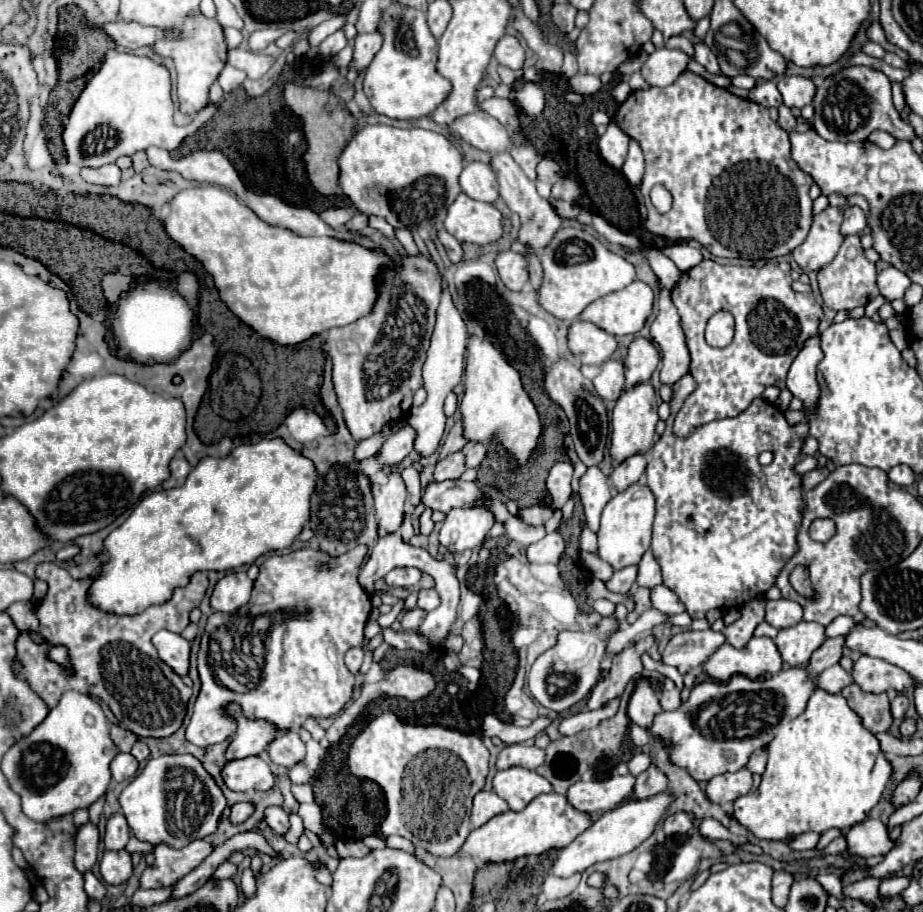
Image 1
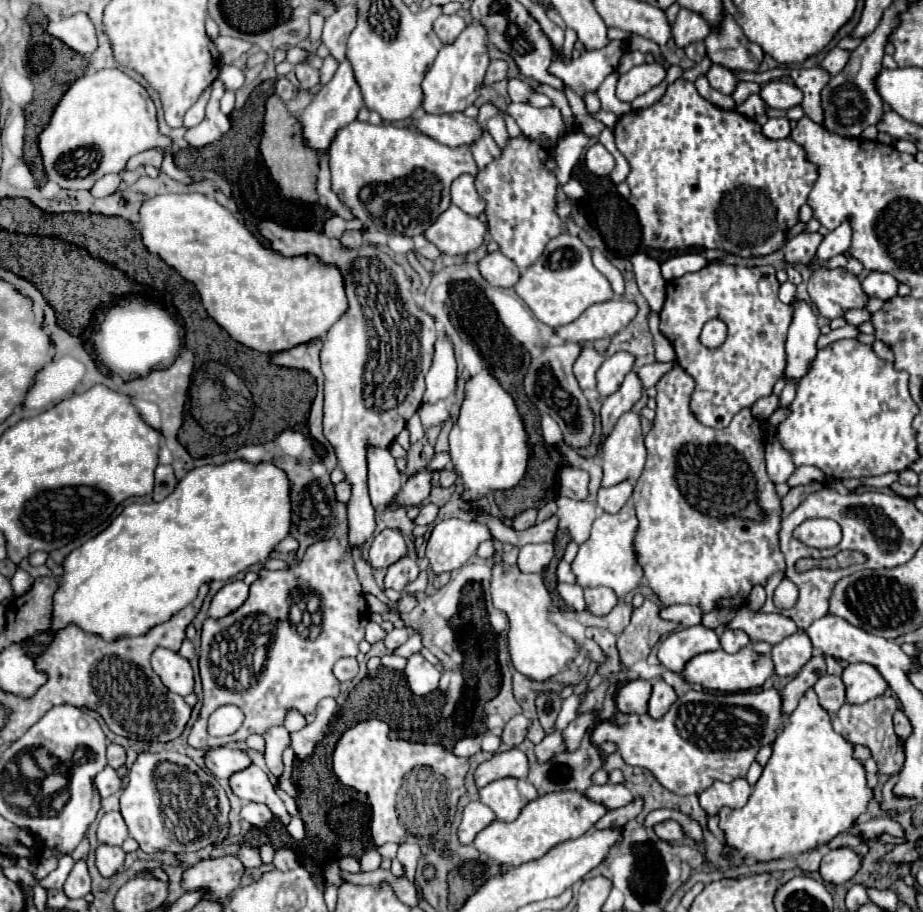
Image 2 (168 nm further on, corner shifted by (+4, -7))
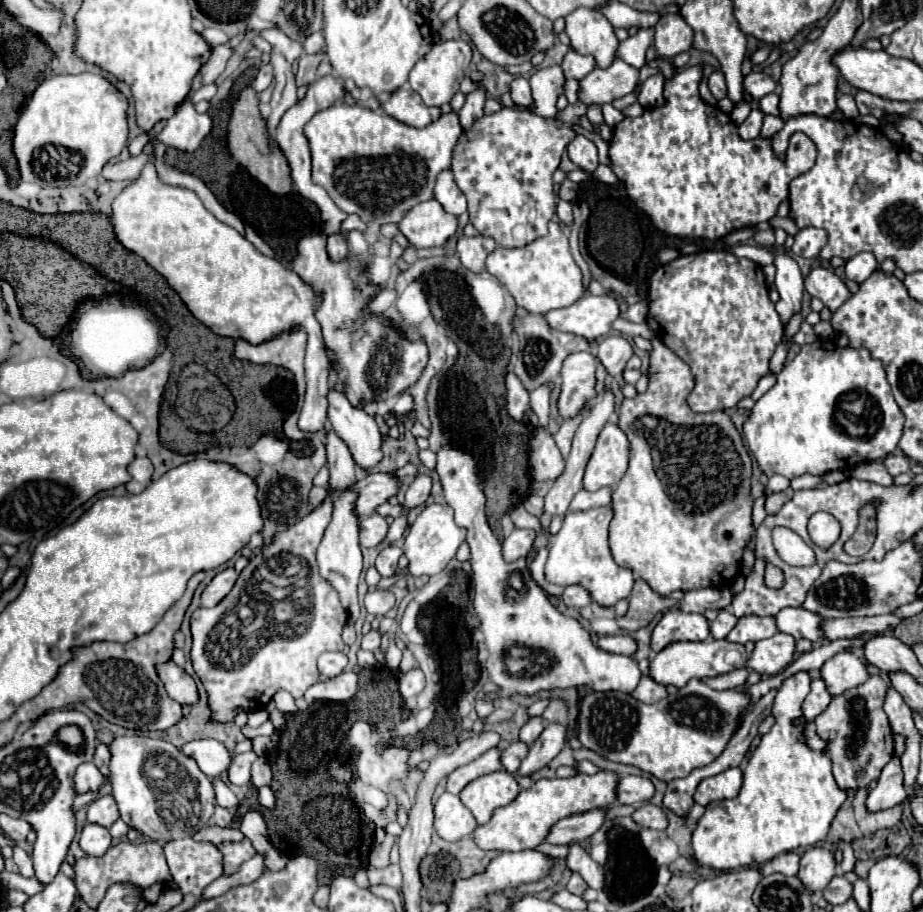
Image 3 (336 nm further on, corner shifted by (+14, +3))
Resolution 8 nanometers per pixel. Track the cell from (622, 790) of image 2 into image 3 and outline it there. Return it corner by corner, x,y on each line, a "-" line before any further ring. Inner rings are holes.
623,776
617,782
617,802
619,804
641,804
647,802
655,788
651,784
649,778
641,778
641,776

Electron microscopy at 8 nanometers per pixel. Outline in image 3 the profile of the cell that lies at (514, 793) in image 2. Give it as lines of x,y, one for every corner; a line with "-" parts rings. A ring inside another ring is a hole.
499,770
469,782
459,796
461,802
465,802
465,806
469,806
469,810
477,818
477,824
485,824
495,808
507,806
519,792
521,786
517,784
517,780
507,770

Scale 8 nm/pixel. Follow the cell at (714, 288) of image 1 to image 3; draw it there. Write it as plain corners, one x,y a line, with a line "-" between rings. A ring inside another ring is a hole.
707,250
679,256
653,272
647,298
647,324
653,334
689,364
695,376
695,386
687,398
693,412
727,410
737,406
741,398
751,396
759,378
769,372
769,360
783,338
783,326
773,302
769,300
765,274
759,264
749,258
735,258
729,250

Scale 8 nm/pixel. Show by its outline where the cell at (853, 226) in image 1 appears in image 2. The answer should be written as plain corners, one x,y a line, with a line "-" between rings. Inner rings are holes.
841,224
839,228
835,228
833,232
829,232
823,242
817,248
817,260
825,262
837,254
845,254
847,248
851,244
851,226
849,224

